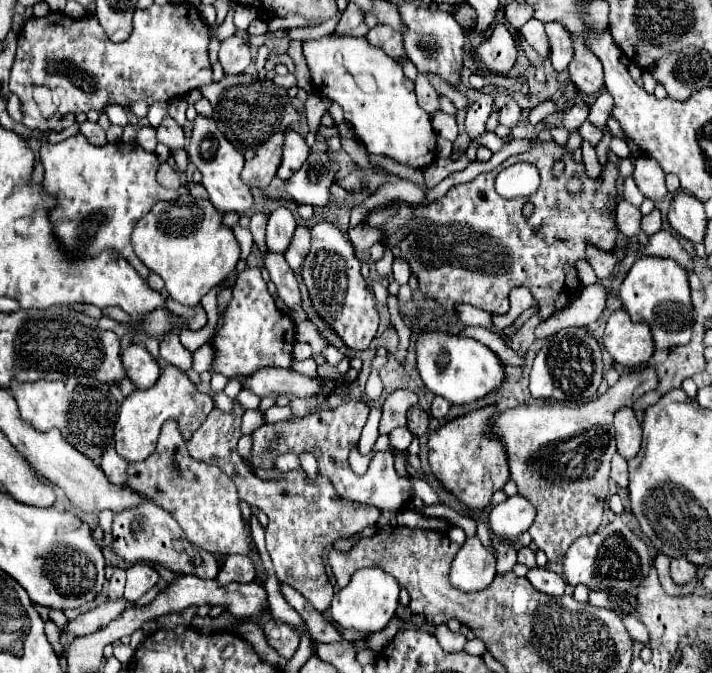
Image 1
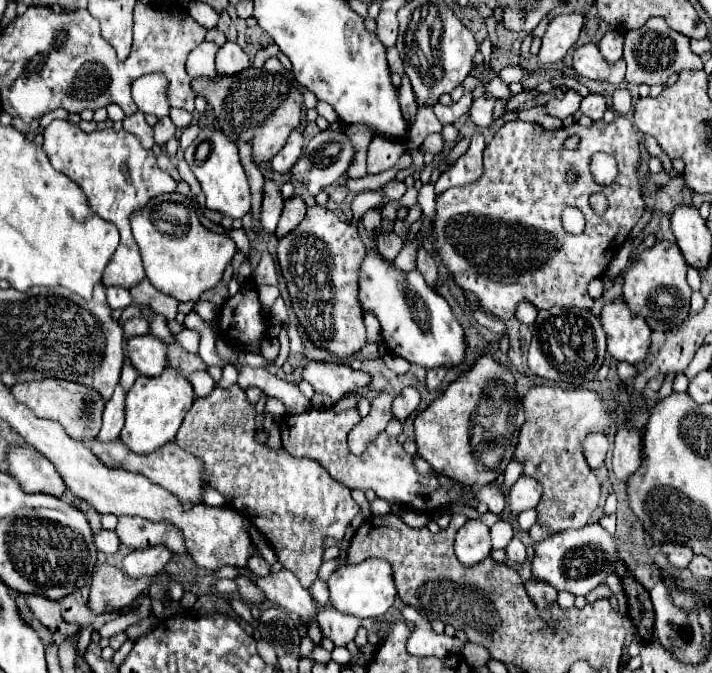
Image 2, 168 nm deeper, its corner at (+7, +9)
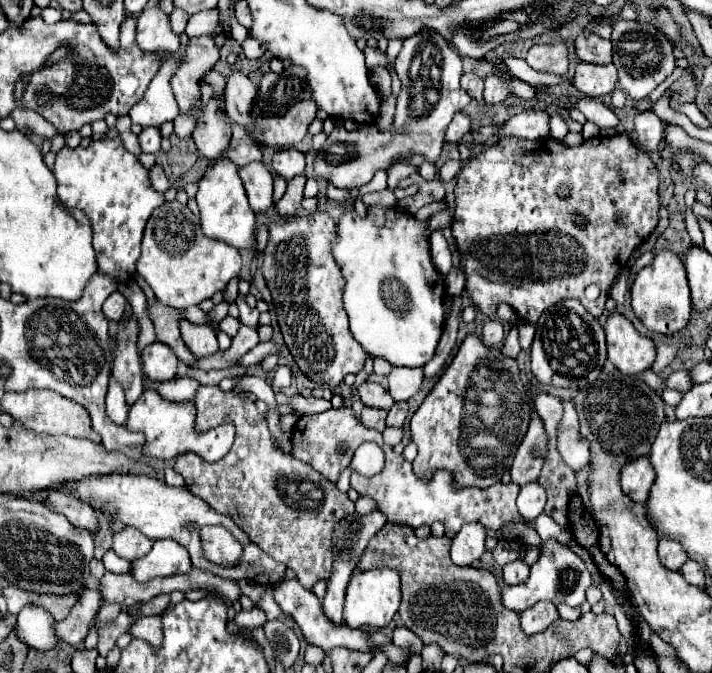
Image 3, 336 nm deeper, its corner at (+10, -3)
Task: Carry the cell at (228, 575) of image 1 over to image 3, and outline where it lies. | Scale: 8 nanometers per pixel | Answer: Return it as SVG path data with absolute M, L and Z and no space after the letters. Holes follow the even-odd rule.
M297 578L285 580L285 582L277 584L277 586L273 588L273 594L275 594L275 600L277 600L277 604L281 606L281 610L283 610L285 614L291 614L293 620L299 624L299 628L301 628L301 632L303 632L307 644L319 646L323 652L329 652L329 650L333 650L333 648L337 648L337 646L345 646L345 648L349 648L349 650L369 652L369 654L375 654L375 652L381 650L381 646L373 646L373 644L371 644L371 640L367 638L367 632L363 632L361 628L351 628L351 626L347 626L347 624L335 626L335 624L325 616L323 606L321 606L321 600L319 600L311 590L303 588Z

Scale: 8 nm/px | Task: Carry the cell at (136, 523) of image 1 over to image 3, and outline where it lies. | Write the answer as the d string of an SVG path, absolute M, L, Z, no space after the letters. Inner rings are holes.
M125 528L115 534L113 538L113 550L127 560L143 558L151 548L151 540L143 536L137 528Z

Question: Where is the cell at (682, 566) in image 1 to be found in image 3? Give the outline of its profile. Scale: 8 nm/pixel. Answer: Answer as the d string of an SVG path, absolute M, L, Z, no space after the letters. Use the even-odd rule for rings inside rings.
M661 538L659 540L659 558L669 570L679 570L683 566L683 562L687 560L687 552L683 550L683 546L679 542Z

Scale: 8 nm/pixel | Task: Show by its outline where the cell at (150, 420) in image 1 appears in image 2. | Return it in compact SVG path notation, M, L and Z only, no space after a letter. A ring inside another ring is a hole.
M166 366L160 376L138 376L134 386L126 392L126 422L120 432L122 444L136 454L150 454L162 444L174 440L186 412L194 402L192 384L172 366Z

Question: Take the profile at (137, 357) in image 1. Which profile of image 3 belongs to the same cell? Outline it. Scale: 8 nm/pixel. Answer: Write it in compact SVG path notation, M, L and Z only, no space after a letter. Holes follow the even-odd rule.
M153 342L143 350L141 364L143 364L143 374L147 378L157 382L167 382L177 376L179 358L167 344Z

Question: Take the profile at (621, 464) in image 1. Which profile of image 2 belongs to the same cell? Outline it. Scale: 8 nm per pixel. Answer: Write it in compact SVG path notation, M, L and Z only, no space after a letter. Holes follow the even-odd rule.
M604 434L590 436L584 442L584 452L586 452L586 460L588 460L590 468L598 468L598 466L604 464L608 448L610 448L610 442L608 442L608 438Z

